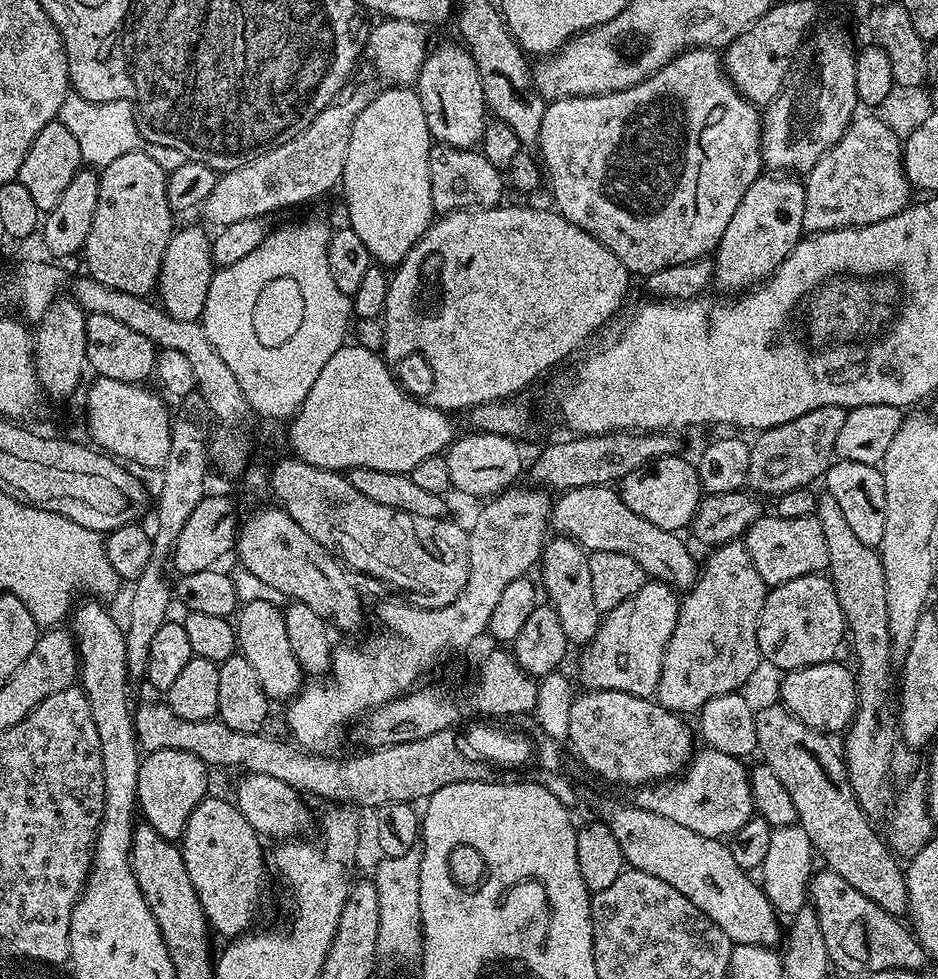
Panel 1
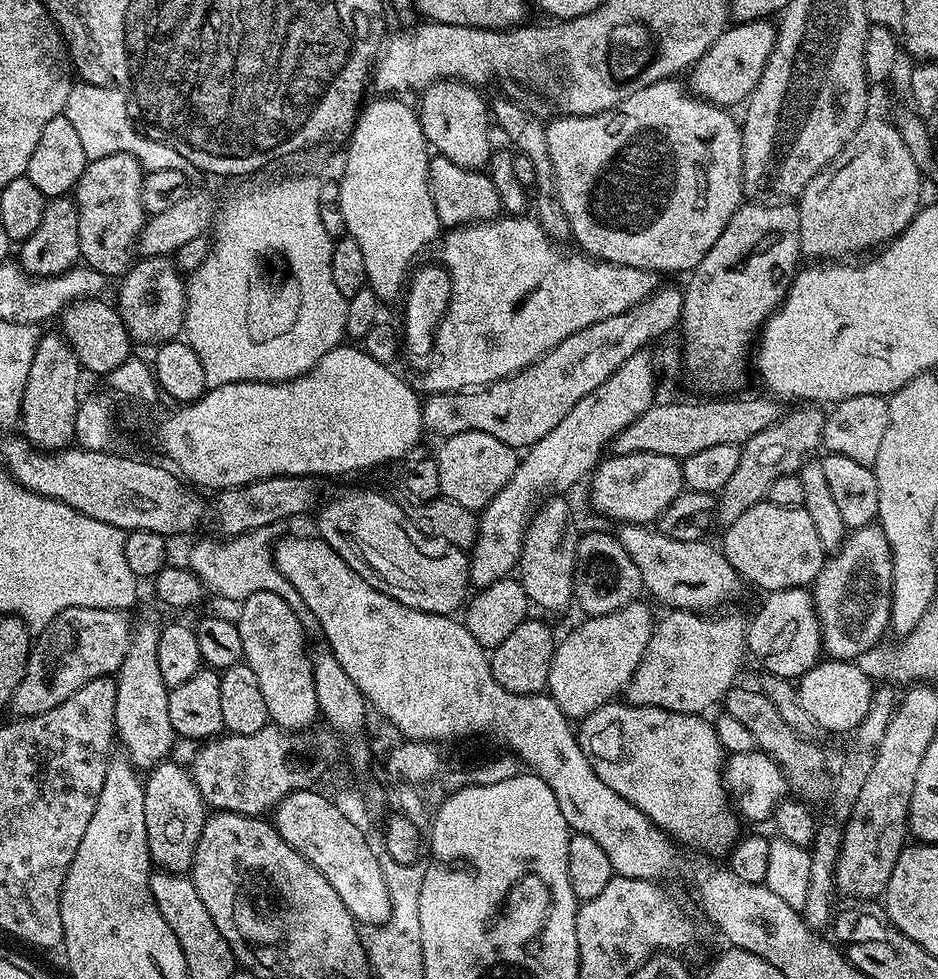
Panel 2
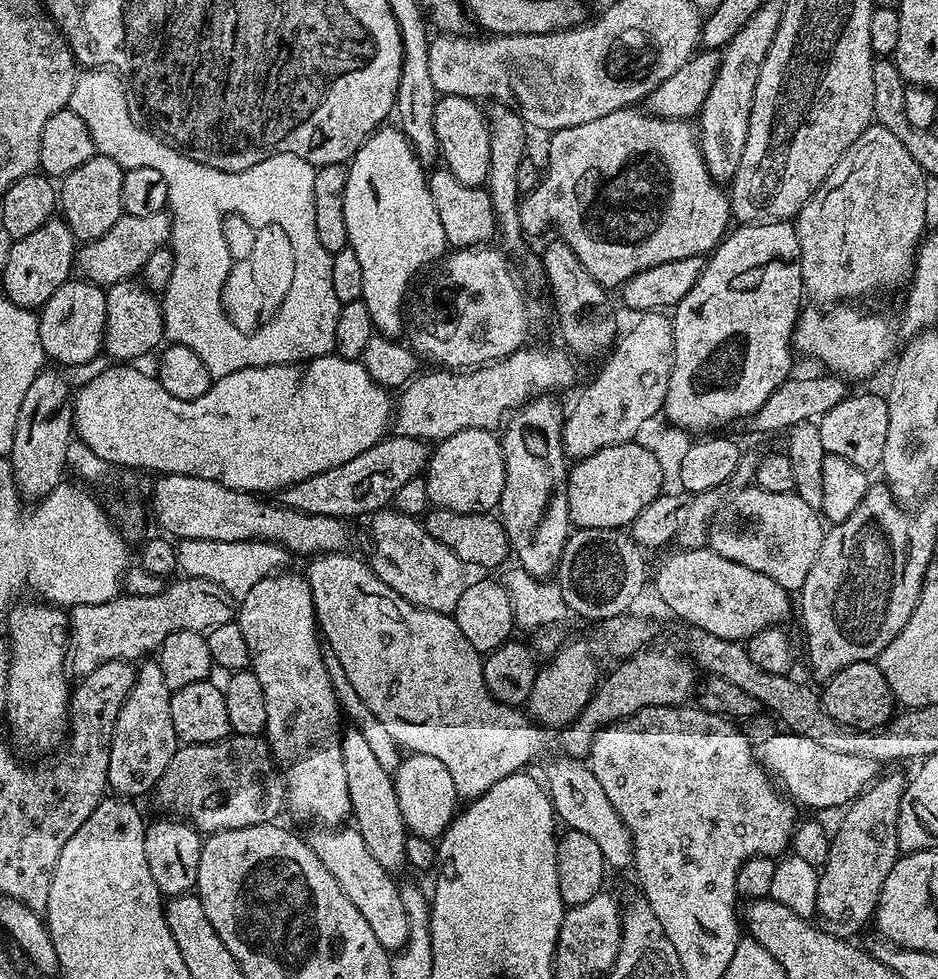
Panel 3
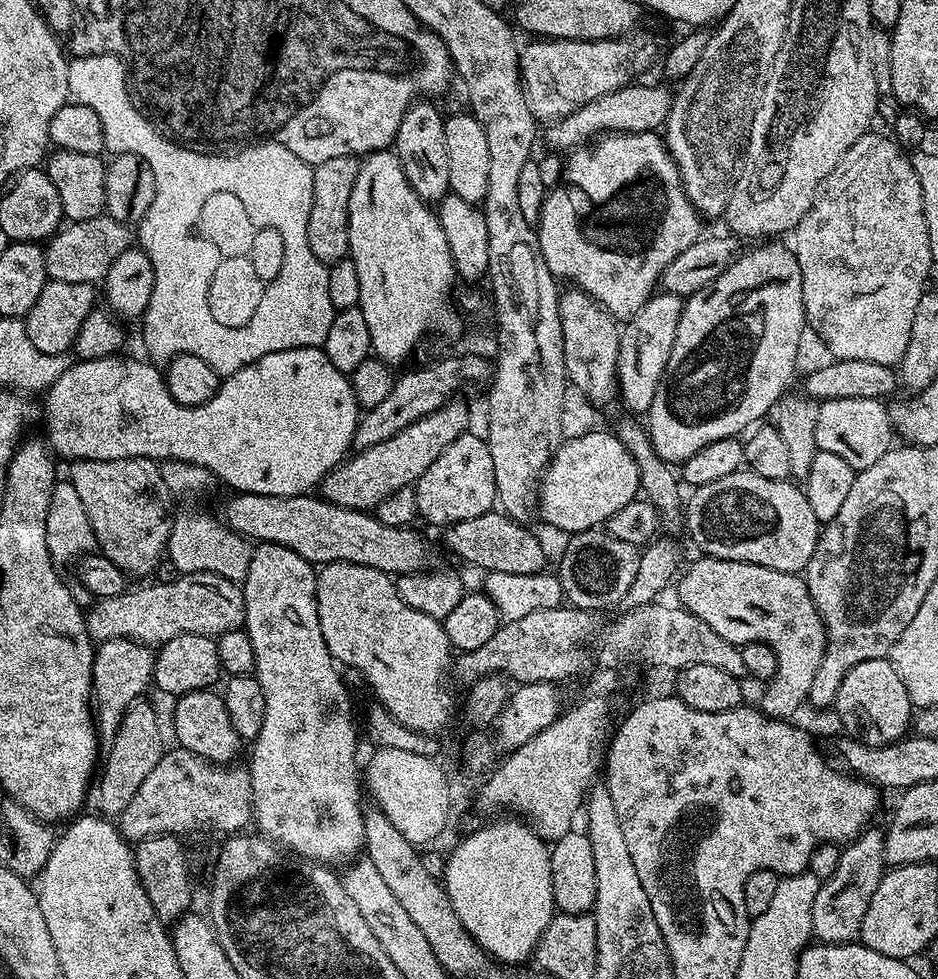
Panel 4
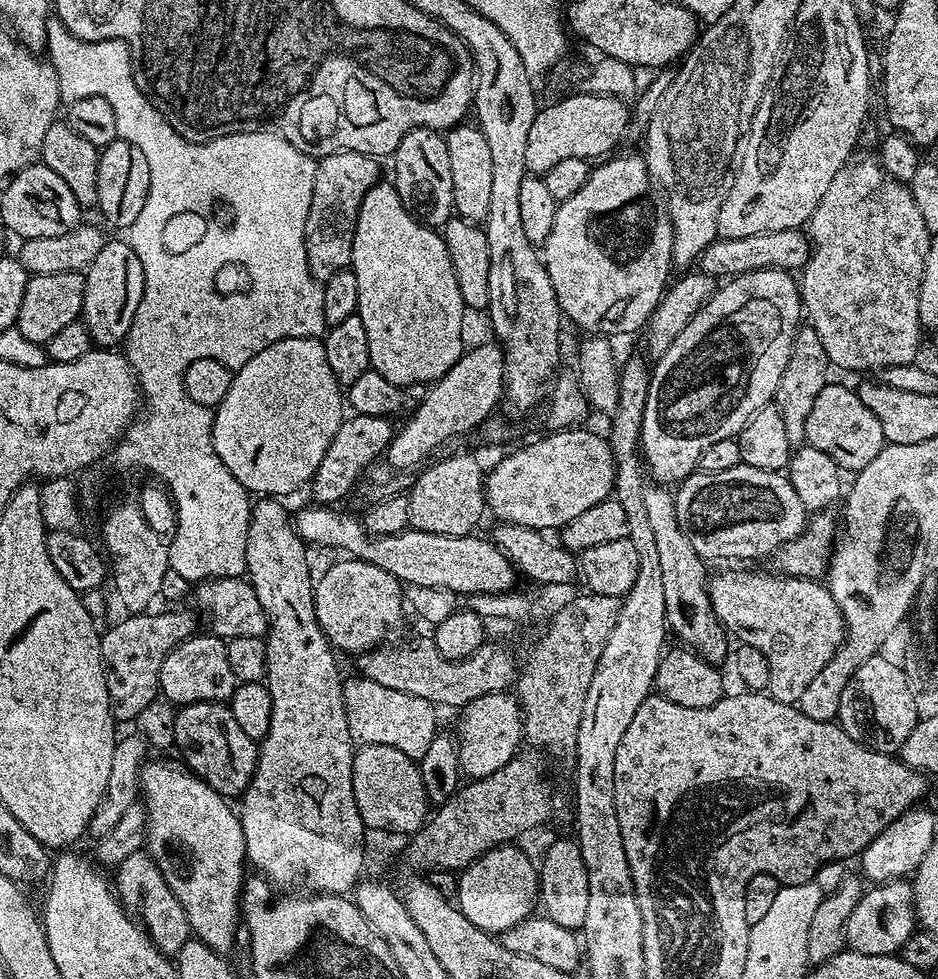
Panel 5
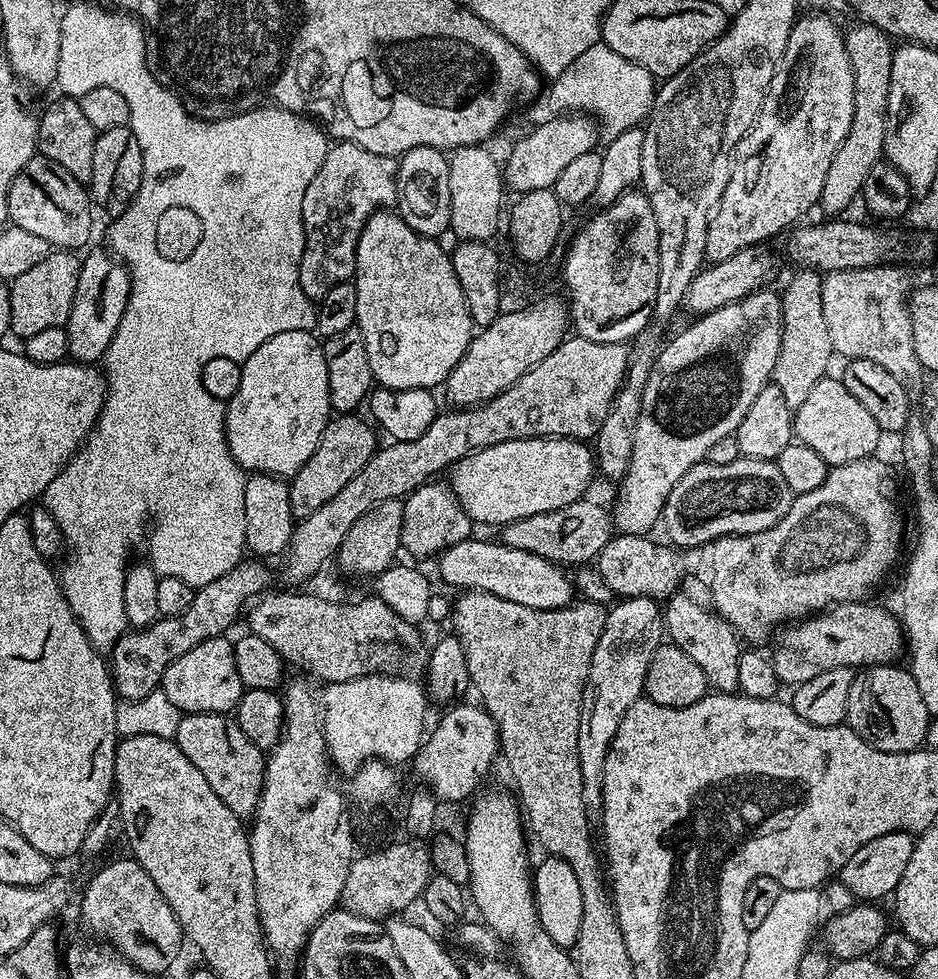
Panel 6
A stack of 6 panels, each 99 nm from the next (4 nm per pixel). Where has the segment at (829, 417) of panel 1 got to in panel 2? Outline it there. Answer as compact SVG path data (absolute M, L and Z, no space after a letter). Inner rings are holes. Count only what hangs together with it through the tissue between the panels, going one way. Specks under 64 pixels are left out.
M800 406L797 412L785 411L781 415L778 422L774 422L770 426L766 426L766 430L762 430L762 434L754 434L754 438L750 438L750 442L743 444L738 458L738 467L734 470L734 475L726 481L723 492L719 493L716 502L715 523L720 526L733 524L742 514L746 514L746 510L750 510L750 506L761 503L767 497L770 486L774 486L774 482L778 482L780 476L791 476L799 473L800 468L804 465L804 461L813 455L812 452L817 447L821 447L824 439L824 417L823 411L819 412L816 406Z

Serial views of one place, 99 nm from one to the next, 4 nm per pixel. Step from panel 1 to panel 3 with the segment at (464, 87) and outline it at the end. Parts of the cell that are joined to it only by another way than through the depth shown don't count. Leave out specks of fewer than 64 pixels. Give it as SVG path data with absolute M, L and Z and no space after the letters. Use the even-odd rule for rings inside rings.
M440 96L434 110L434 134L438 134L438 146L442 153L443 167L462 186L474 186L475 188L487 185L488 171L490 170L490 134L488 133L488 121L485 109L475 100L468 100L465 96Z

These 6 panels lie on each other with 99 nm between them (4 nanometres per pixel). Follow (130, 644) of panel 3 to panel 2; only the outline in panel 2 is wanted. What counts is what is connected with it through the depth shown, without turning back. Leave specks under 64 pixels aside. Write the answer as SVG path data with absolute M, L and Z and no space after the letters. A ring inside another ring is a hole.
M74 606L70 610L62 610L54 622L46 626L44 632L35 637L32 645L32 653L26 666L26 674L18 686L10 705L11 711L16 711L17 717L37 716L46 710L54 710L70 694L82 690L86 682L94 682L94 678L112 676L119 672L122 666L122 658L126 658L128 638L130 635L130 620L128 624L127 611L119 608L91 608L90 606Z

